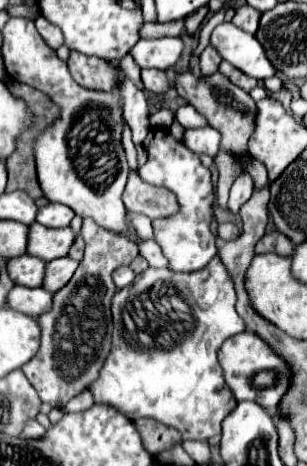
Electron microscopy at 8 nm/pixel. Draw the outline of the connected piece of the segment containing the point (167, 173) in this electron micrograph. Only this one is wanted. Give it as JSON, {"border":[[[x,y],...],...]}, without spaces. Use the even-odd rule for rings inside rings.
{"border":[[[153,128],[145,142],[143,142],[149,158],[139,168],[139,176],[153,184],[165,186],[173,194],[177,194],[179,212],[161,220],[153,222],[155,242],[161,246],[165,258],[169,260],[169,268],[175,272],[195,272],[207,266],[207,262],[217,254],[215,236],[211,234],[209,226],[213,220],[213,202],[215,202],[215,188],[211,184],[211,170],[205,168],[199,156],[187,150],[181,142],[177,142],[167,128]]]}

